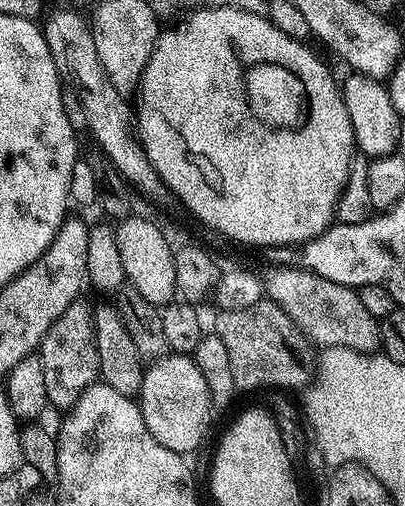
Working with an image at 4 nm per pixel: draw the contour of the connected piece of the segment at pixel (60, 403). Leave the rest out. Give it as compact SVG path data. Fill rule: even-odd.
M79 298L55 318L55 322L41 339L39 355L43 366L43 386L47 386L47 398L52 407L69 410L86 387L98 379L101 367L93 324L94 305L89 305L85 298Z

